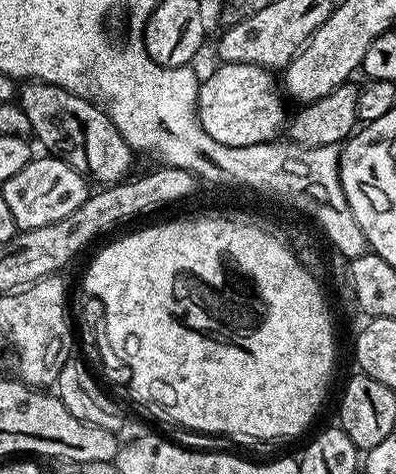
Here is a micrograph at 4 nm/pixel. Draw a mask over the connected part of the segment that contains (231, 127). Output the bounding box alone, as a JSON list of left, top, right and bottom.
[195,63,285,148]

